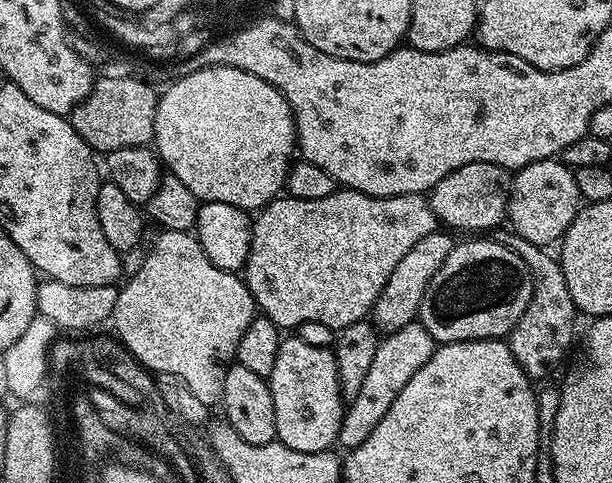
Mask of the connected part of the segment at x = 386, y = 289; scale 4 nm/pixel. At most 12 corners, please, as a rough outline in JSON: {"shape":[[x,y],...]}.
{"shape":[[453,233],[426,234],[394,266],[370,319],[381,333],[420,315]]}

